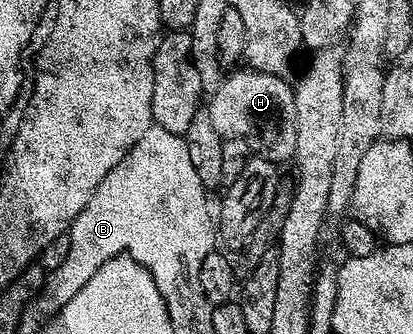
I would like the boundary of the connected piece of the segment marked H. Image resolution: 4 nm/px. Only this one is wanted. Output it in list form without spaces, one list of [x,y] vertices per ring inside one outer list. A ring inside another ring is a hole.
[[[233,69],[222,78],[217,91],[212,92],[207,110],[210,113],[212,124],[225,139],[242,139],[247,141],[250,152],[254,156],[269,159],[271,162],[281,165],[283,161],[292,160],[295,153],[295,133],[297,122],[295,121],[295,97],[294,88],[284,82],[282,76],[263,73],[252,69]]]

